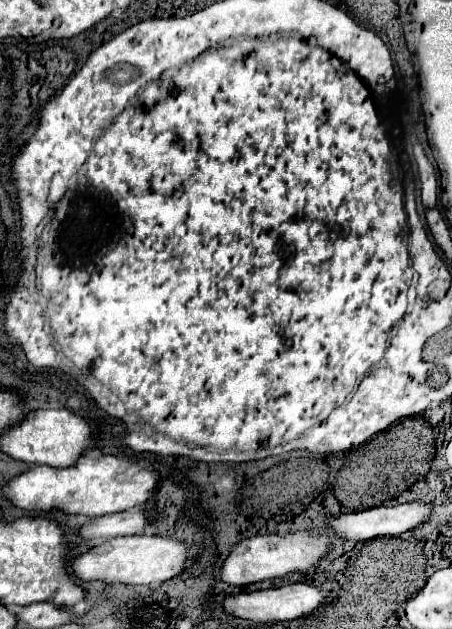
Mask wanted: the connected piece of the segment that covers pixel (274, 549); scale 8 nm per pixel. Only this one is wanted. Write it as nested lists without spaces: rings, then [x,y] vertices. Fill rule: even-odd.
[[[295,532],[295,534],[287,534],[287,536],[251,536],[251,538],[243,538],[239,540],[231,552],[227,554],[227,558],[221,564],[221,580],[225,584],[231,586],[247,586],[259,580],[267,580],[267,578],[277,578],[277,576],[285,576],[289,572],[295,570],[307,570],[311,566],[315,566],[329,550],[329,538],[331,534],[327,532]]]

